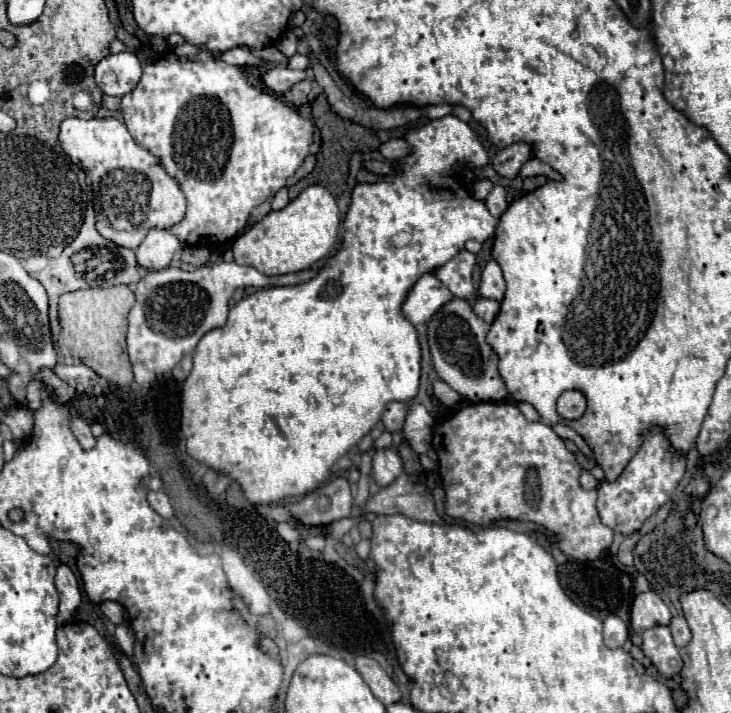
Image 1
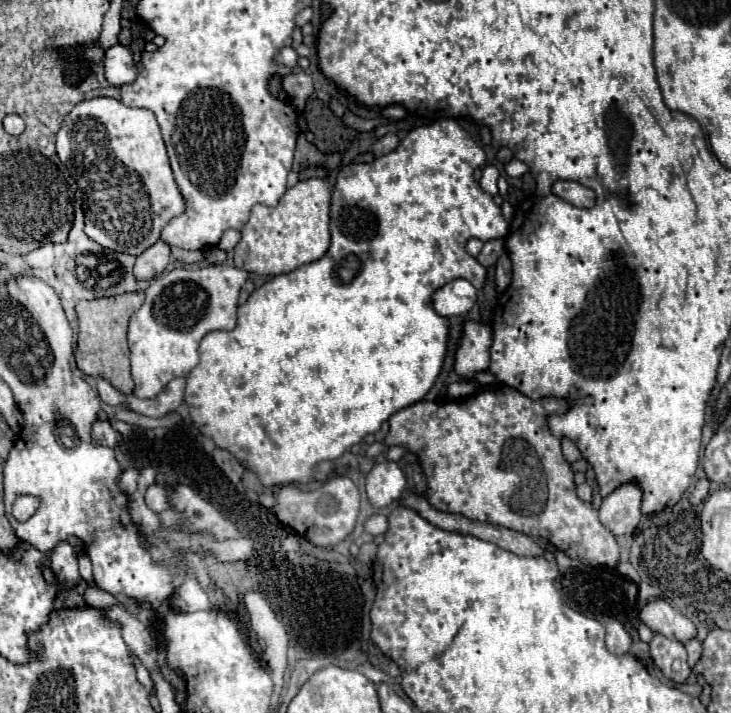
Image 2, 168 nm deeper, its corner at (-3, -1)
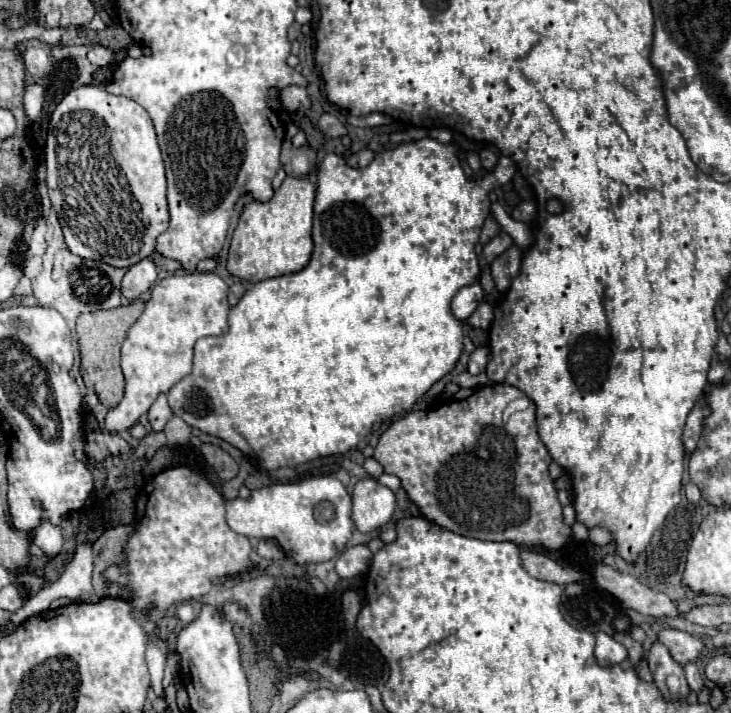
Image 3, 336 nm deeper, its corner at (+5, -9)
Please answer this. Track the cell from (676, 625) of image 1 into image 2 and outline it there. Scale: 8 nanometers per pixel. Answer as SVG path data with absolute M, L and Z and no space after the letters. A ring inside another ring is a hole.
M698 639L688 641L688 643L686 643L686 651L688 651L688 665L694 667L694 665L698 663L698 659L700 659L700 653L702 653L700 641L698 641Z

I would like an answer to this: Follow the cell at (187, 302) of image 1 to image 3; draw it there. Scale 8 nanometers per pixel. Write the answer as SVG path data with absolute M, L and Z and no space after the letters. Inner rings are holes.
M184 273L170 275L158 281L152 289L152 297L146 301L146 309L138 317L138 321L130 327L124 343L122 343L122 371L126 379L126 391L122 403L106 415L108 431L130 429L156 401L160 393L168 393L178 381L182 381L192 371L192 347L200 337L222 335L228 331L228 285L216 273Z

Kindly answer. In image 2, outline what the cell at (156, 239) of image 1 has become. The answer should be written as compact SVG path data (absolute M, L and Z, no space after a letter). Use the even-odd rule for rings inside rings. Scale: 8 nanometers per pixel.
M164 241L154 243L150 249L146 249L142 255L136 257L134 275L138 281L148 281L160 275L170 263L170 247Z

